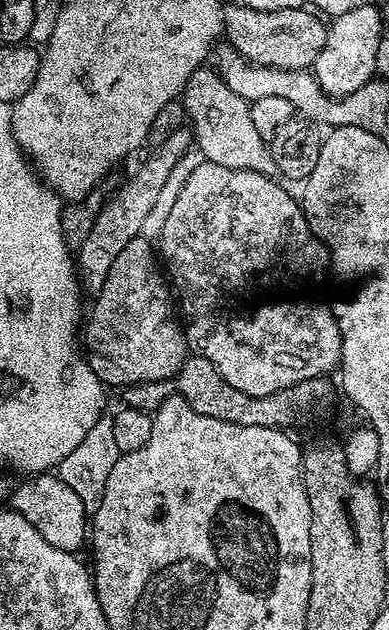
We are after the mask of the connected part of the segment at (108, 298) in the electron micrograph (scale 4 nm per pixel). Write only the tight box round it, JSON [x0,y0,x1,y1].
[86,236,189,388]

